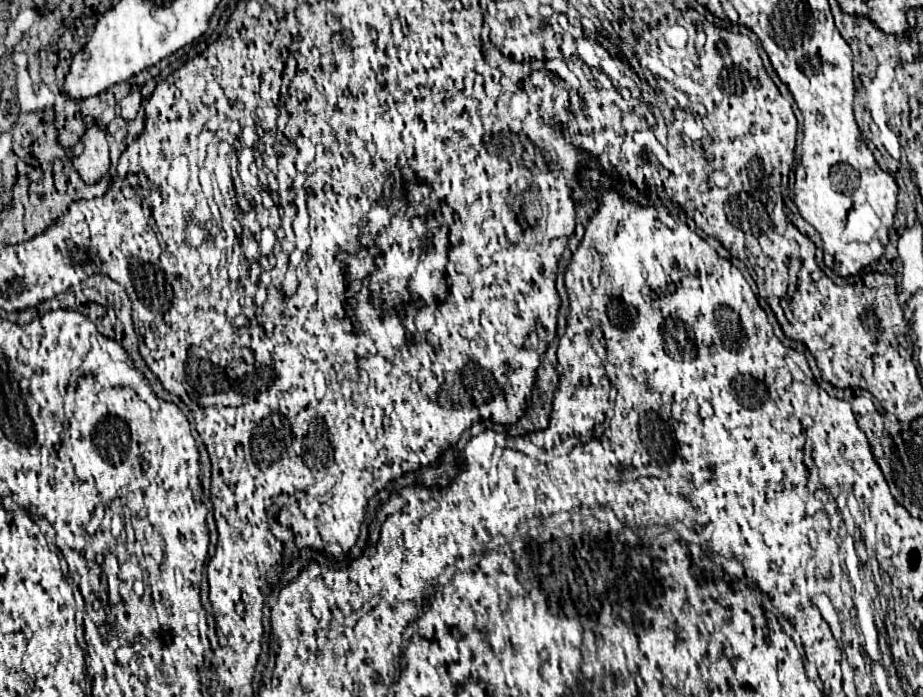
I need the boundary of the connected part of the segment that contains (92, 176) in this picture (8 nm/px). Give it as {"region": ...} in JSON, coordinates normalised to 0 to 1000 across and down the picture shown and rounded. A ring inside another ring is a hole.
{"region":[[[101,176],[86,199],[90,217],[77,222],[81,245],[86,245],[92,263],[105,263],[118,245],[118,211],[114,199],[114,182]]]}

